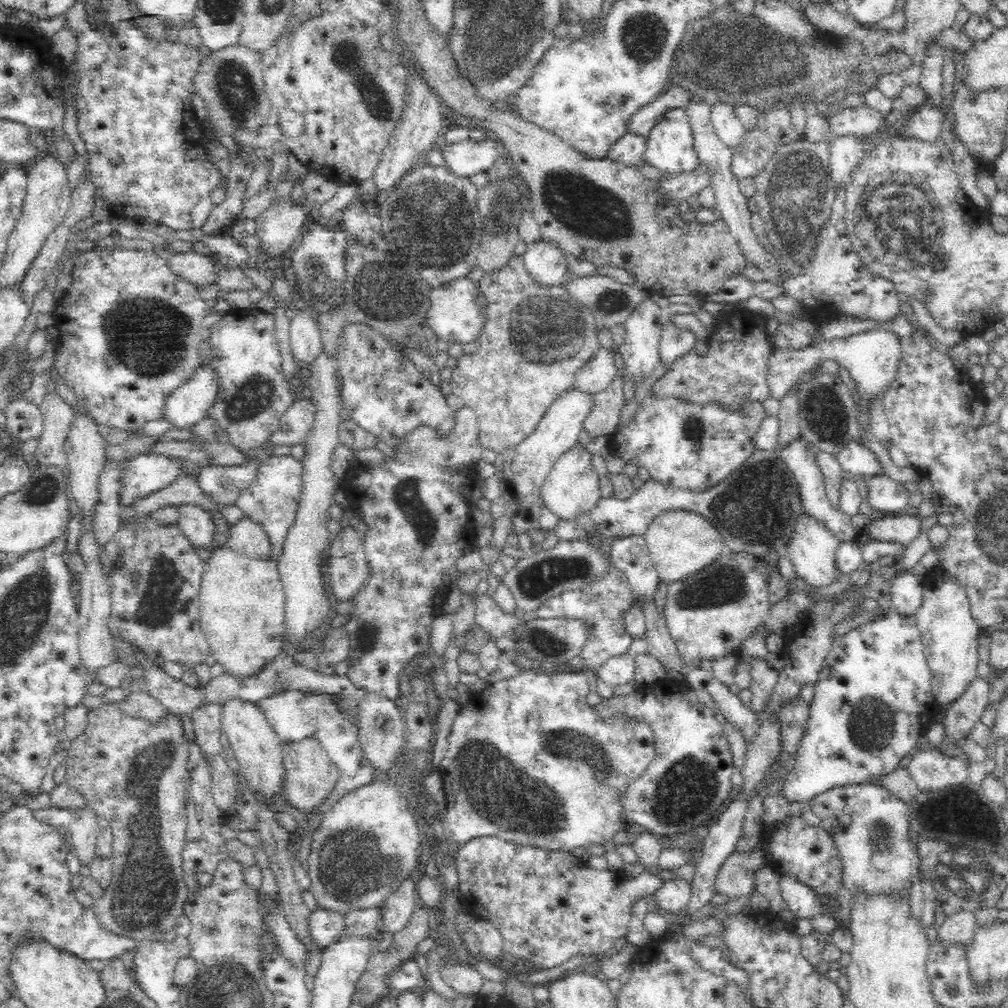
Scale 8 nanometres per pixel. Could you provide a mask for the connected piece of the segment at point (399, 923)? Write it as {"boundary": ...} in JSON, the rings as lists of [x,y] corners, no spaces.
{"boundary":[[[414,876],[404,878],[400,887],[392,891],[382,903],[381,917],[387,925],[388,933],[395,934],[408,926],[411,916],[419,907],[415,892]]]}

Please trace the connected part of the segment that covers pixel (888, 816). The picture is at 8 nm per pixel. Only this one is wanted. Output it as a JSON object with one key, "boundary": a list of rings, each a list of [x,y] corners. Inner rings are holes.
{"boundary":[[[870,783],[834,787],[815,796],[809,805],[822,820],[821,828],[833,842],[840,864],[832,893],[820,893],[800,876],[781,874],[781,894],[795,918],[812,919],[822,914],[834,918],[839,926],[850,928],[860,900],[886,899],[908,905],[914,882],[922,880],[924,864],[918,845],[914,846],[911,840],[916,837],[910,833],[908,808],[913,805]]]}

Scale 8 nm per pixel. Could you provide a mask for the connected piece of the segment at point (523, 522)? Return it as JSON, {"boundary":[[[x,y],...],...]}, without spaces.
{"boundary":[[[578,390],[564,391],[546,410],[536,428],[524,436],[518,444],[508,446],[496,454],[496,475],[500,478],[500,497],[498,501],[505,512],[512,515],[518,530],[536,530],[539,528],[541,505],[544,503],[541,491],[548,474],[557,458],[578,443],[582,431],[582,422],[591,408],[591,396]]]}

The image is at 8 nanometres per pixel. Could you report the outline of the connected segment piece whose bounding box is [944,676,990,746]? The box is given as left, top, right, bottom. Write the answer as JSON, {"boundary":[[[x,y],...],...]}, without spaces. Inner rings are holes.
{"boundary":[[[977,676],[960,695],[960,698],[947,710],[946,743],[955,746],[955,739],[966,736],[980,720],[988,704],[990,680]]]}

